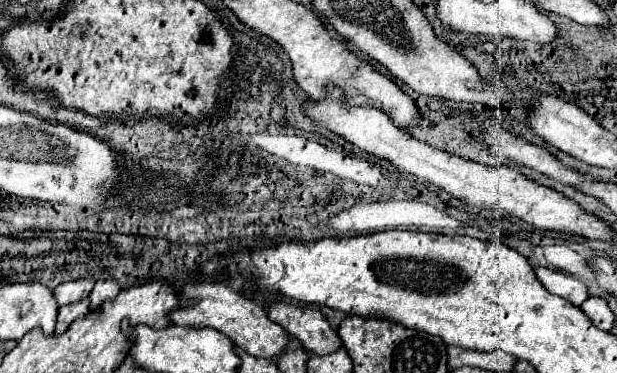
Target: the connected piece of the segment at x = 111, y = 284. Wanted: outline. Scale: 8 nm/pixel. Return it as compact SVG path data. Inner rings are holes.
M114 279L96 281L96 285L90 293L90 309L98 309L100 303L104 303L106 299L114 299L118 293L120 293L120 287Z

